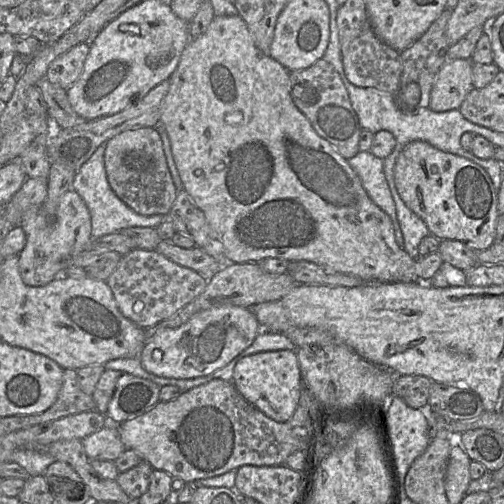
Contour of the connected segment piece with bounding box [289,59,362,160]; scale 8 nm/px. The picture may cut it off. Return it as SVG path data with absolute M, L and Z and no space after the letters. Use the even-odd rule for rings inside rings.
M319 59L306 69L289 72L290 93L296 107L306 116L316 133L328 141L344 159L354 157L359 152L362 128L341 77L334 67Z

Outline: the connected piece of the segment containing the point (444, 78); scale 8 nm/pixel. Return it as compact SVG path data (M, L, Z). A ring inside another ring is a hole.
M468 59L447 60L433 84L429 108L434 112L457 110L471 91L472 65Z

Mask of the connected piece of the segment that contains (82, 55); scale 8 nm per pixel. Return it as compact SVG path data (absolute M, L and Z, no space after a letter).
M82 43L55 59L47 71L47 79L67 90L80 77L90 52L90 44Z

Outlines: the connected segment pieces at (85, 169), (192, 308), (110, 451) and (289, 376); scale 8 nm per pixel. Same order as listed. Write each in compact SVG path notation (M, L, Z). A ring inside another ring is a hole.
M101 144L92 156L76 172L72 190L85 202L91 217L91 238L98 239L105 235L120 232L126 228L157 228L165 221L164 215L143 216L129 208L111 189L104 165L106 144Z
M225 263L221 270L207 279L205 290L196 297L192 302L175 313L167 320L160 322L155 328L146 330L147 340L153 331L159 328L178 328L185 324L197 313L219 305L234 305L243 308L252 308L257 304L269 301L276 301L287 295L297 285L295 280L287 274L269 274L263 271L257 263Z
M118 425L103 427L81 440L84 451L90 460L114 462L126 450L120 438Z
M295 351L259 352L239 360L233 370L232 383L241 396L270 419L288 422L301 393L301 371Z

